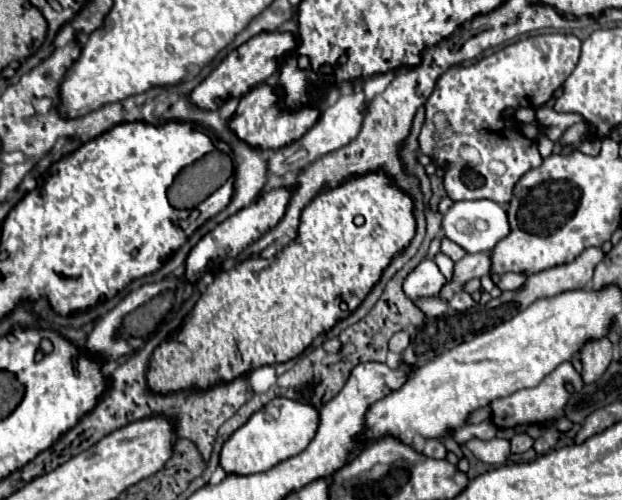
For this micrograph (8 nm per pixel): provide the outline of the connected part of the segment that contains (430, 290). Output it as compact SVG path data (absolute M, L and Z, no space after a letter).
M423 258L419 266L407 274L403 290L411 300L415 300L421 296L437 296L443 284L445 276L439 272L437 264L431 258Z

